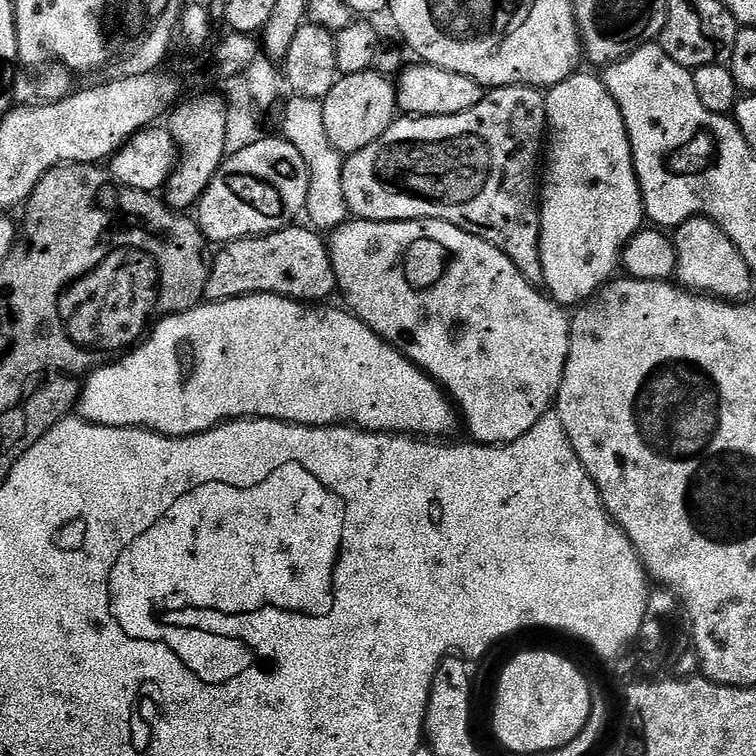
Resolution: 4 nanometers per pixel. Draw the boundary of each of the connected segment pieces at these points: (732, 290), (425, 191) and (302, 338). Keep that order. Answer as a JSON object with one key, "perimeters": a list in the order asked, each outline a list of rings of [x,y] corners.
{"perimeters":[[[[693,216],[674,232],[676,245],[675,279],[689,292],[715,296],[717,300],[743,301],[752,292],[754,273],[746,266],[746,258],[734,246],[728,235],[715,220]]],[[[526,84],[491,89],[478,106],[462,114],[401,115],[392,121],[382,138],[345,159],[342,191],[346,194],[349,213],[361,220],[445,220],[490,242],[518,266],[528,281],[543,285],[536,163],[542,160],[547,123],[545,93]]],[[[258,292],[254,296],[237,296],[234,300],[201,302],[188,312],[163,317],[151,329],[150,335],[143,343],[133,347],[127,354],[121,355],[115,362],[97,367],[96,371],[84,381],[78,401],[79,415],[90,424],[101,424],[107,428],[147,428],[148,431],[158,432],[161,436],[193,436],[199,432],[208,432],[227,421],[245,418],[285,420],[288,424],[306,424],[314,428],[355,426],[366,432],[411,434],[417,438],[443,437],[440,436],[443,432],[450,431],[455,424],[458,424],[457,409],[443,387],[437,384],[427,372],[423,372],[417,364],[406,359],[391,344],[387,344],[378,333],[370,330],[370,326],[362,323],[351,311],[343,307],[342,309],[324,307],[328,306],[313,306],[308,302],[289,300],[287,296]]]]}

